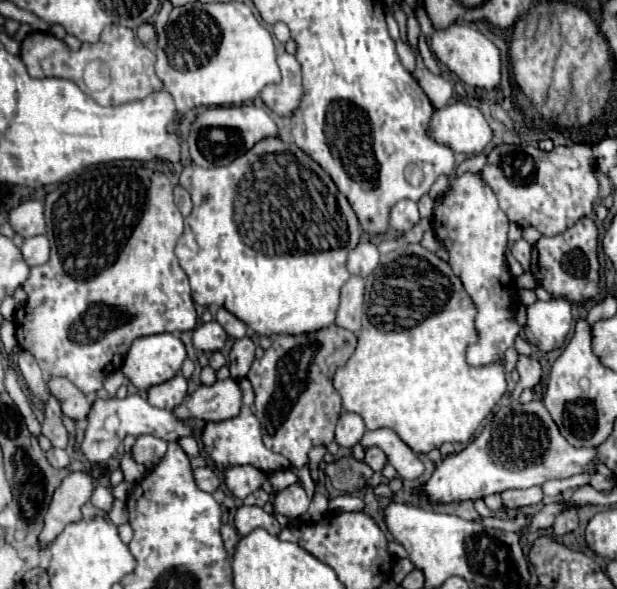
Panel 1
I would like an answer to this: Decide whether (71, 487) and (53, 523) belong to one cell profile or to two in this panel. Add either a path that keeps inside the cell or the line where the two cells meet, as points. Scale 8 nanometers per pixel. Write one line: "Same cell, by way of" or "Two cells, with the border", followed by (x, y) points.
Same cell, by way of (51, 522)

